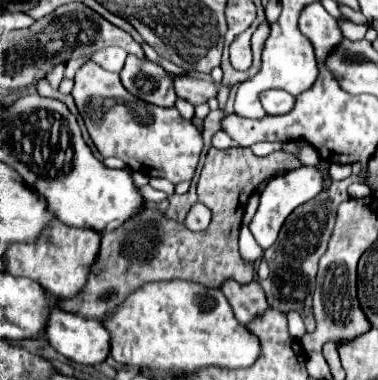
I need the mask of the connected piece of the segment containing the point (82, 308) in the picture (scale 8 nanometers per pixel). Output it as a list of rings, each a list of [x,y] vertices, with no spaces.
[[[211,148],[205,156],[205,164],[196,186],[199,202],[213,212],[209,228],[205,232],[189,232],[183,224],[167,220],[157,210],[143,208],[137,218],[125,222],[121,228],[103,232],[101,252],[89,274],[87,286],[79,296],[61,300],[59,308],[103,322],[125,300],[125,296],[133,294],[133,290],[149,282],[179,278],[209,288],[219,288],[227,278],[235,278],[237,282],[251,282],[253,262],[241,258],[237,244],[243,208],[259,182],[279,170],[295,170],[299,166],[299,160],[285,150],[261,158],[255,156],[251,148]]]

